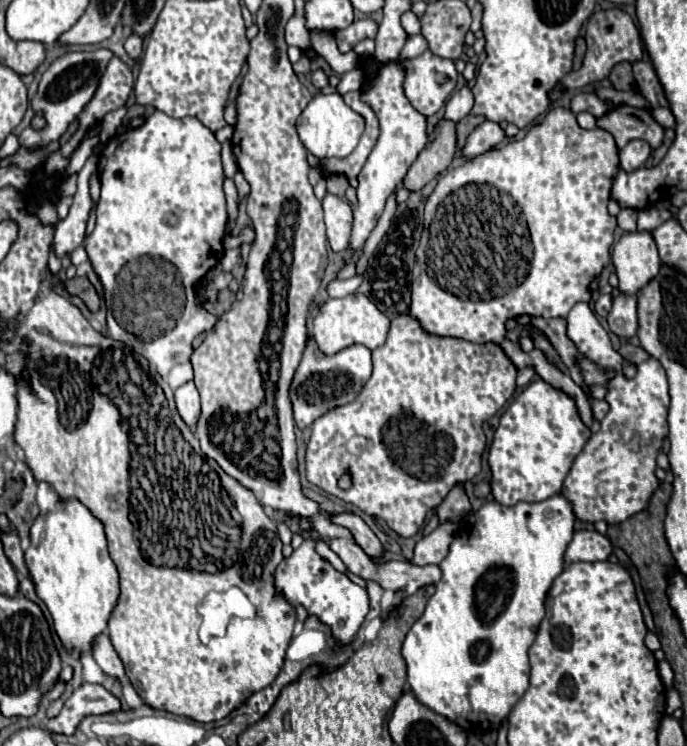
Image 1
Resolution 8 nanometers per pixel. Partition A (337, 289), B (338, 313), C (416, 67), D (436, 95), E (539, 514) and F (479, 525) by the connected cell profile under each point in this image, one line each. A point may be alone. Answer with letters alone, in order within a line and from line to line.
A
B
C D
E F

